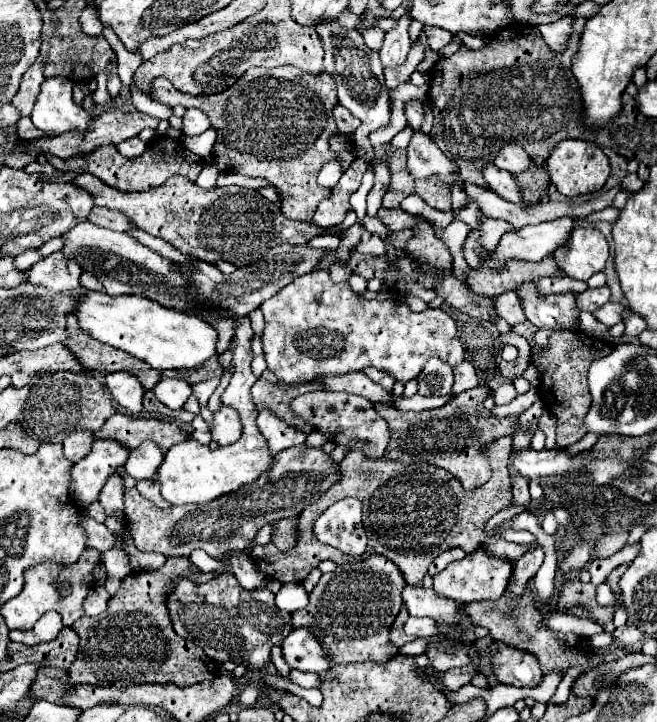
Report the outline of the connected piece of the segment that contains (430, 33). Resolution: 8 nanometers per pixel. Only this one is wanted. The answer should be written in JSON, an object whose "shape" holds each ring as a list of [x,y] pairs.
{"shape":[[[434,26],[425,27],[426,37],[428,38],[428,45],[434,49],[434,51],[440,51],[446,43],[452,41],[452,33],[444,31],[444,29]]]}

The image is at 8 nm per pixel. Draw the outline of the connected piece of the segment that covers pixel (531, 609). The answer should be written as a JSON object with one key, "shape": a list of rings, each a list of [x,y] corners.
{"shape":[[[526,589],[524,595],[516,601],[510,599],[508,593],[504,593],[498,601],[480,601],[480,603],[468,603],[462,607],[466,611],[466,615],[470,617],[470,621],[474,625],[482,625],[490,631],[490,637],[498,643],[504,643],[508,647],[516,647],[520,651],[526,651],[526,653],[532,653],[538,663],[540,663],[540,669],[544,675],[552,673],[552,671],[562,671],[566,673],[570,667],[580,667],[582,673],[588,673],[590,669],[602,665],[602,663],[612,663],[624,655],[628,655],[626,649],[618,647],[618,645],[610,645],[604,655],[598,655],[594,651],[586,651],[586,659],[576,659],[578,655],[578,649],[576,645],[580,643],[580,637],[574,635],[574,633],[560,633],[560,631],[552,631],[552,629],[546,629],[542,627],[542,615],[538,613],[538,609],[534,607],[534,597],[532,597],[532,591]]]}

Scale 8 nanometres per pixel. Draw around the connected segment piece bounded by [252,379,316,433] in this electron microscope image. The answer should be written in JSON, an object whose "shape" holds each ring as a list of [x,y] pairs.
{"shape":[[[258,379],[254,389],[252,389],[252,397],[256,401],[256,407],[258,411],[262,411],[264,407],[266,409],[272,409],[280,419],[284,419],[288,425],[294,425],[294,427],[300,427],[304,429],[306,433],[310,433],[314,427],[304,423],[300,417],[292,415],[292,409],[290,409],[290,403],[296,395],[304,395],[308,391],[314,391],[316,387],[272,387],[272,383],[268,383],[266,379]]]}

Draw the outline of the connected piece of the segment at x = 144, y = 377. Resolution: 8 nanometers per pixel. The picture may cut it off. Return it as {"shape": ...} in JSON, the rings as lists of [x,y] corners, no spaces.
{"shape":[[[68,315],[66,345],[88,371],[96,371],[102,375],[116,373],[116,371],[130,371],[140,379],[140,383],[146,389],[152,389],[162,379],[162,371],[152,371],[148,363],[140,363],[140,359],[132,359],[132,355],[120,349],[108,347],[92,339],[86,331],[80,331],[80,323],[76,323],[76,315]]]}

